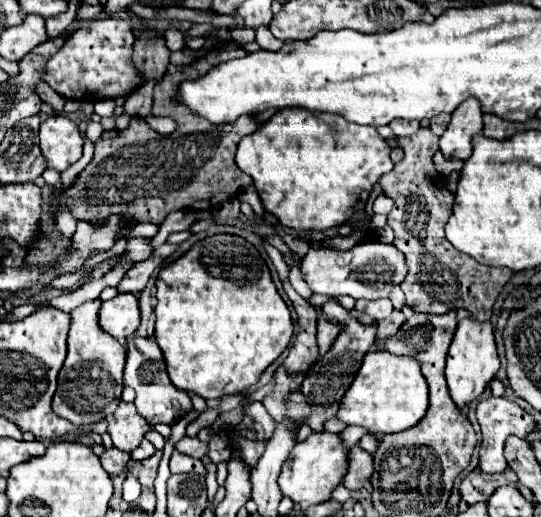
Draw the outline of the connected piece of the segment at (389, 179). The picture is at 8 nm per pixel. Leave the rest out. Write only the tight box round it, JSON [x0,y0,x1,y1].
[379,128,513,320]

